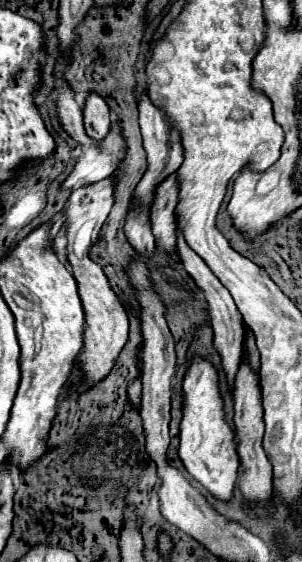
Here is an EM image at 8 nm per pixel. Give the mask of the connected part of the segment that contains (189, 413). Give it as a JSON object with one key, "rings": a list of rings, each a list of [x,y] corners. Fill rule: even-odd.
{"rings":[[[193,359],[183,379],[183,421],[179,457],[191,477],[201,483],[215,499],[231,501],[235,495],[239,455],[235,451],[235,433],[223,421],[223,401],[219,395],[219,381],[213,365],[207,359]]]}

